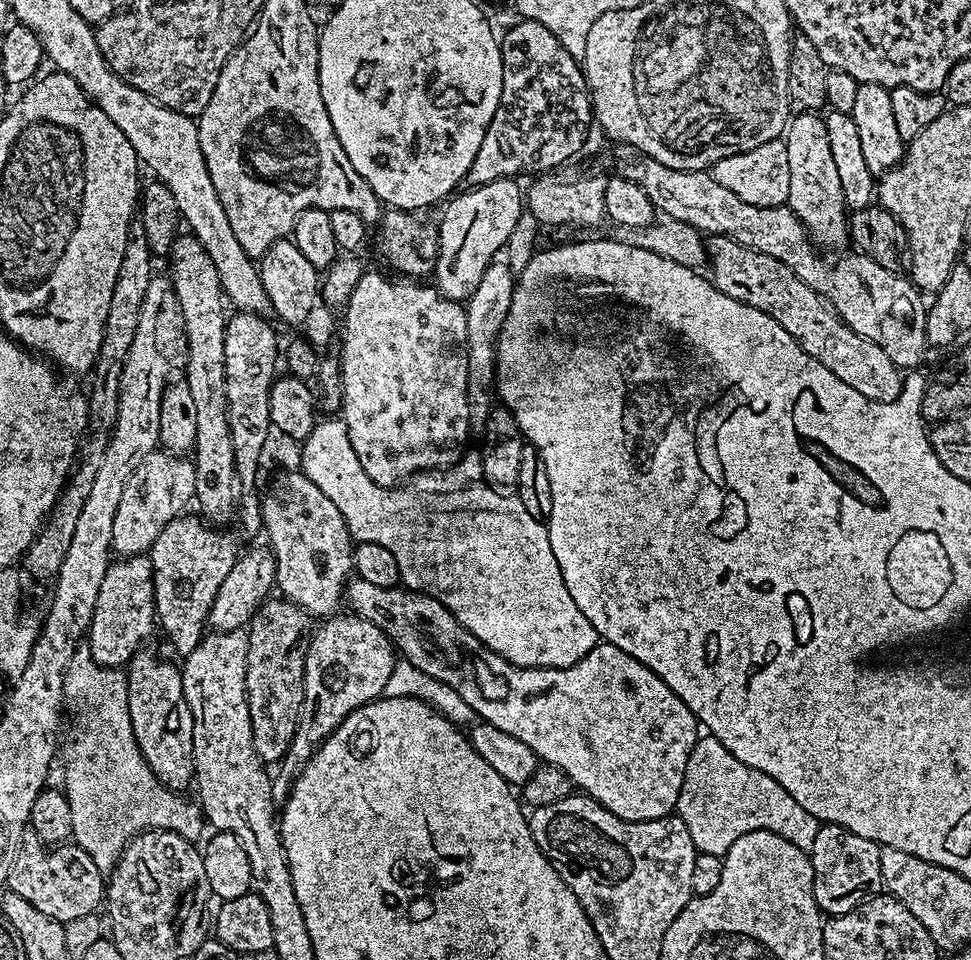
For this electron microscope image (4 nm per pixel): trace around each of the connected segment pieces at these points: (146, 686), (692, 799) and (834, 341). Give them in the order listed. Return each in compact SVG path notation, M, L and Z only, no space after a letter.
M141 650L126 665L129 686L130 720L142 757L160 783L172 792L183 793L194 784L196 767L192 757L194 718L184 697L177 665L159 660L152 652Z
M704 734L699 737L692 751L690 762L680 791L678 815L690 830L697 853L723 858L742 838L754 830L770 830L782 838L794 842L794 846L810 850L818 835L821 821L807 812L785 788L770 774L738 762L716 736Z
M708 236L706 247L708 264L710 269L712 268L710 279L713 286L722 294L770 314L774 322L778 322L778 326L782 326L782 330L786 330L786 334L790 334L790 338L794 338L794 342L798 342L798 346L802 346L802 350L810 354L810 358L822 362L822 366L826 366L826 370L830 370L834 378L842 378L846 386L858 390L858 394L862 394L867 400L890 402L898 398L904 385L904 376L901 369L897 368L894 362L890 362L886 350L882 350L882 346L875 342L870 342L870 338L854 334L854 330L850 330L850 326L846 326L837 316L832 305L814 290L810 290L810 286L806 286L806 282L802 282L802 278L798 278L798 274L794 274L790 266L782 266L778 258L770 258L770 254L762 254L750 246L742 246L742 242L734 242L725 236Z

